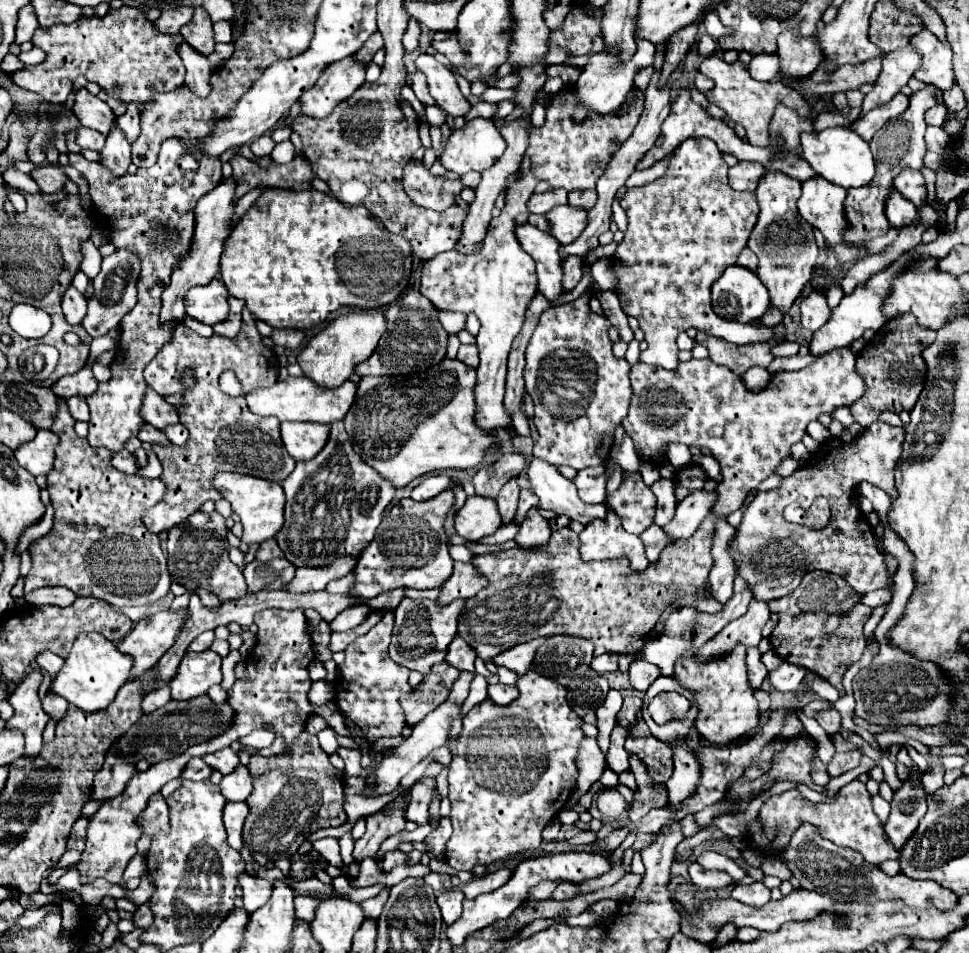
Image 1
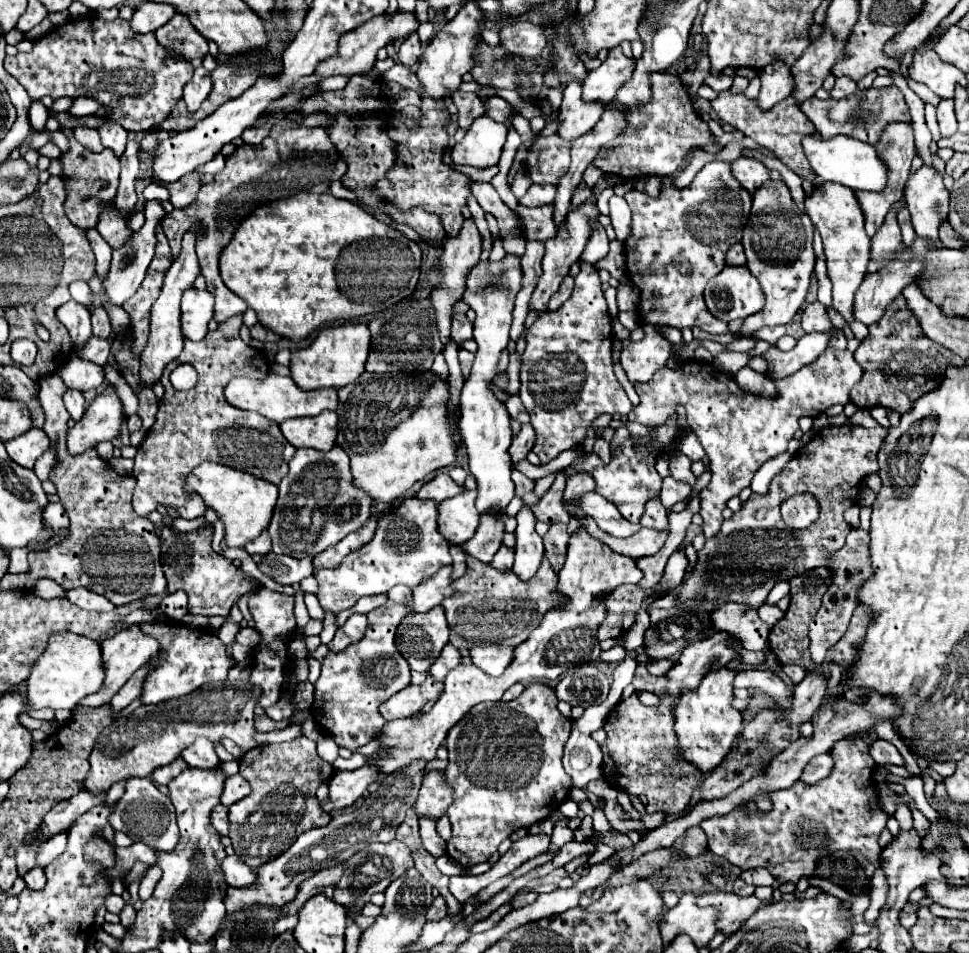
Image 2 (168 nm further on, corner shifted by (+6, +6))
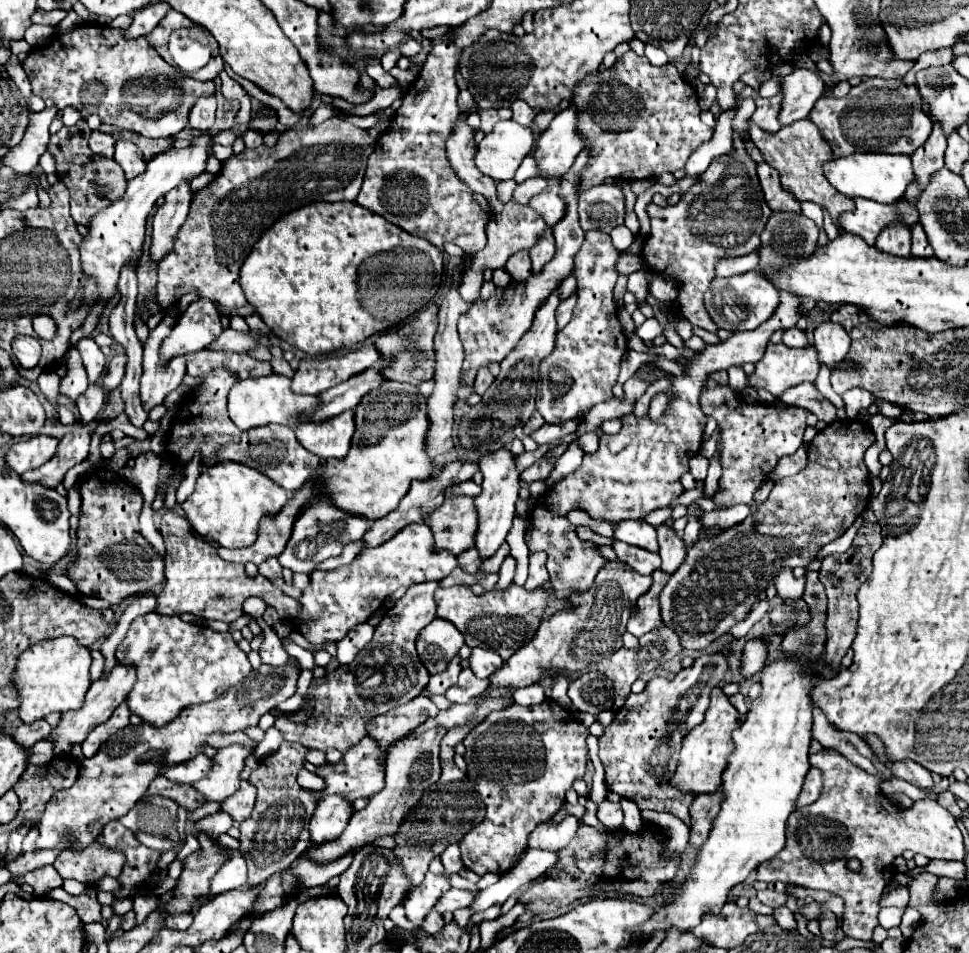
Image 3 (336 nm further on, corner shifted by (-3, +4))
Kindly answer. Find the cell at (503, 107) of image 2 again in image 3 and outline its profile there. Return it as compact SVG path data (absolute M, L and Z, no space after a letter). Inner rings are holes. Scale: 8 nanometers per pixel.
M514 101L514 105L510 105L510 109L514 111L512 119L516 123L520 123L520 125L530 125L532 119L540 113L540 109L534 109L534 107L530 107L530 105L522 103L522 101Z

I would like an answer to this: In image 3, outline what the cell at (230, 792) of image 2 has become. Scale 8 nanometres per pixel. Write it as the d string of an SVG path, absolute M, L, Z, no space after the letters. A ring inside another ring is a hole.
M242 781L238 793L228 797L222 803L220 811L228 813L234 821L244 821L244 819L250 817L250 813L254 809L254 803L256 803L256 787L250 785L248 781Z

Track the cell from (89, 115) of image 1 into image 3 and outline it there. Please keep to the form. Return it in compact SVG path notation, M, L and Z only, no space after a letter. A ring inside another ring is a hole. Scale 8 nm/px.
M118 139L116 153L114 153L114 161L124 169L128 181L134 179L134 177L138 177L138 175L142 175L146 171L144 155L142 155L142 151L132 141Z

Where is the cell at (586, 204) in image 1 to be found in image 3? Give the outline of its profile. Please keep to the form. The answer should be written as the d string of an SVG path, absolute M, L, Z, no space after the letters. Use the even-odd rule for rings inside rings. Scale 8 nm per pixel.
M596 185L578 195L580 227L584 231L602 229L610 233L614 227L624 223L624 193L616 185Z

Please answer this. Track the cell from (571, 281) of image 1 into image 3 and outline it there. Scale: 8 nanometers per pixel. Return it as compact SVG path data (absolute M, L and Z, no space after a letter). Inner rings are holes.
M576 295L568 297L566 301L562 301L562 303L558 305L558 313L556 313L556 321L558 321L558 329L564 329L564 325L566 325L568 321L570 321L574 305L576 305Z

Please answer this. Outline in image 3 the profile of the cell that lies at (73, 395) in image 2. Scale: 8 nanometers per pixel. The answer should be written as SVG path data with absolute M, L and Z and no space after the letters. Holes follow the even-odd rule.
M98 383L94 385L88 385L86 393L82 393L82 397L78 397L76 405L78 405L78 411L82 415L82 423L90 423L98 417L98 413L102 411L106 403L106 389Z

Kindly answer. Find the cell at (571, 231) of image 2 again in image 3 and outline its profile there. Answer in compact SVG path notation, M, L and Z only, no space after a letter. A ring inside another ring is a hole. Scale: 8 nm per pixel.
M558 291L550 295L550 299L536 311L534 325L530 333L524 333L524 337L518 341L518 345L506 355L506 359L500 363L502 371L498 375L498 381L504 381L512 367L518 365L520 361L538 365L546 355L552 353L554 341L556 341L556 307L558 307Z

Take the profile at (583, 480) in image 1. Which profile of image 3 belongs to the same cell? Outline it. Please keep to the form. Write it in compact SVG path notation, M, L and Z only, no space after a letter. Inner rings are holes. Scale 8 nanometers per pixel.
M616 541L614 551L618 555L618 561L630 565L640 575L650 575L656 569L660 569L660 555L658 553L646 553L646 549L638 549L634 545L626 545L622 541Z

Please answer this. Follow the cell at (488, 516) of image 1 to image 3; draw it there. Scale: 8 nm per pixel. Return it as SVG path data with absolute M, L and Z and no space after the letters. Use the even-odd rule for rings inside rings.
M450 497L424 521L432 529L438 549L460 555L474 547L478 515L472 497Z

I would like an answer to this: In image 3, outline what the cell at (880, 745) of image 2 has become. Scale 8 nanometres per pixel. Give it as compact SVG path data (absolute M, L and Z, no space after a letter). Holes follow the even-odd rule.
M906 759L906 761L898 761L898 763L892 763L892 773L920 789L930 789L934 785L932 781L932 773L926 771L922 765Z

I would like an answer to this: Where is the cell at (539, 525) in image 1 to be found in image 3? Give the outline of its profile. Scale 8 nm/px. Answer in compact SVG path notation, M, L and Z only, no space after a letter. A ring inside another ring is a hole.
M530 553L530 575L524 585L526 591L534 591L548 583L548 571L546 571L546 553Z

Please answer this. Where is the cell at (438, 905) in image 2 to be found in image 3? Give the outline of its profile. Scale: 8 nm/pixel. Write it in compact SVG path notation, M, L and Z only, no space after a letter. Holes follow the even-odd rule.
M430 911L430 913L426 915L426 921L422 923L420 929L422 929L426 935L436 935L438 931L442 931L442 927L444 927L442 915L436 913L436 911Z

